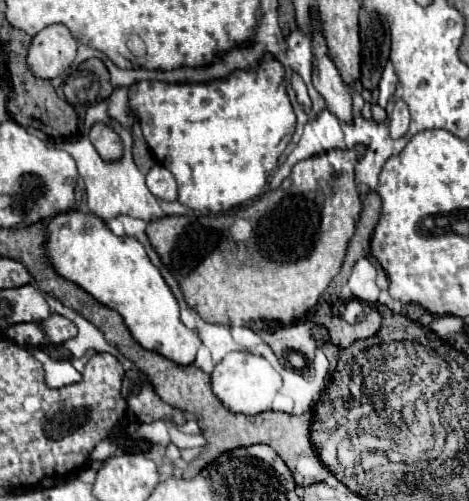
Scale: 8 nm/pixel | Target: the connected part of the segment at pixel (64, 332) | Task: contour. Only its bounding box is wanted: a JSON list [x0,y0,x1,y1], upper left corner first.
[42,314,76,344]

